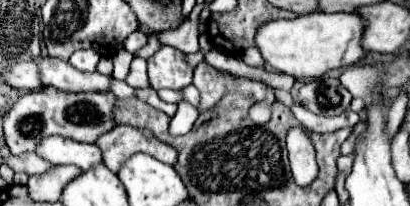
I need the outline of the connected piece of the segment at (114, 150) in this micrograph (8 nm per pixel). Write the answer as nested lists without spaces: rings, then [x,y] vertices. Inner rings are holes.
[[[117,125],[107,135],[101,135],[97,145],[103,151],[105,165],[113,173],[117,173],[121,169],[121,163],[125,163],[125,159],[129,159],[135,153],[147,153],[167,165],[177,163],[177,151],[171,145],[161,143],[149,131],[129,125]]]

